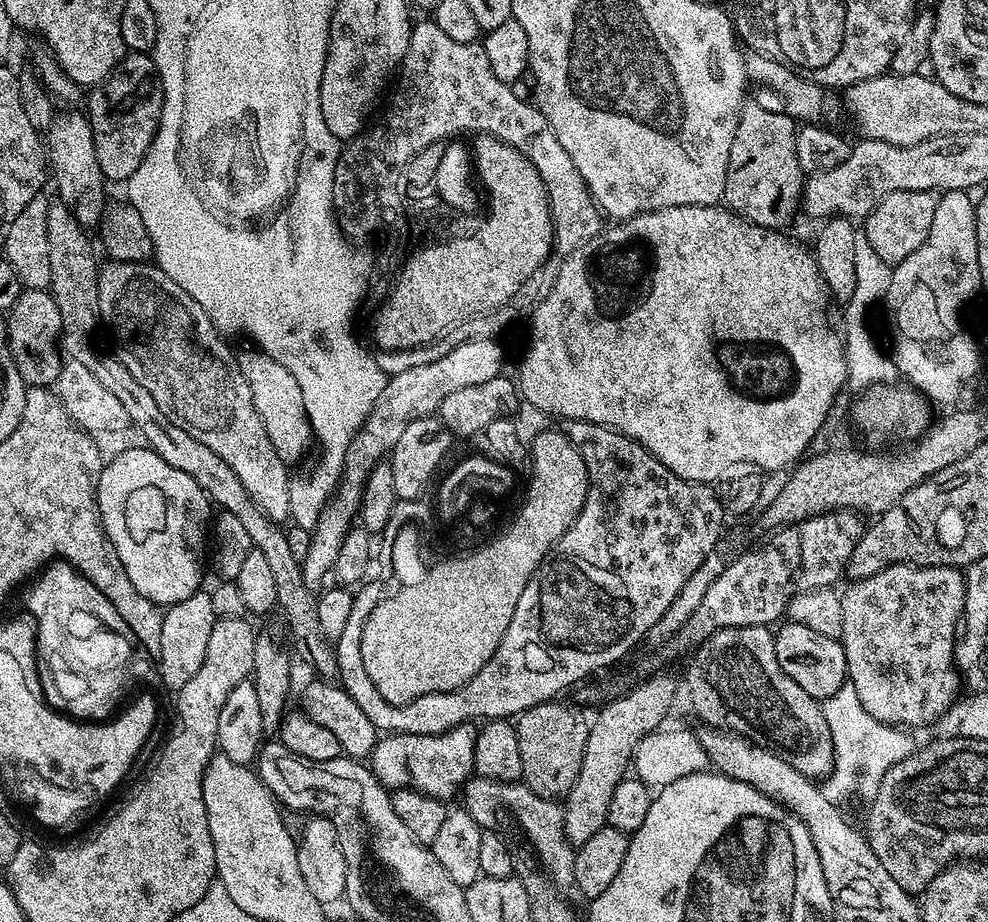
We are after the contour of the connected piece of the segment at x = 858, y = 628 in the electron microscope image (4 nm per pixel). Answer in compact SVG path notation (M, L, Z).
M892 564L886 570L878 570L878 574L870 574L870 578L852 580L848 589L843 589L840 601L842 602L842 634L839 641L844 646L846 666L848 667L848 680L857 690L861 705L880 722L899 726L901 729L913 730L923 724L935 725L941 716L946 715L949 709L957 703L956 691L962 688L960 670L954 659L958 639L958 629L964 618L964 599L966 598L966 576L959 568L946 566L930 566L925 568L922 564Z

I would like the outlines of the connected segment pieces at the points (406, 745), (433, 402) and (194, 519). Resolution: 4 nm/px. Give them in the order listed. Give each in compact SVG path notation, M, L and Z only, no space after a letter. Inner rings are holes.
M465 722L436 736L406 732L381 735L370 757L372 773L389 790L416 788L422 794L430 794L445 802L451 801L451 796L455 792L457 795L473 775L477 731L475 723Z
M430 362L429 365L416 366L397 376L387 377L378 402L374 402L366 422L360 427L360 433L354 437L344 456L342 483L328 501L328 505L320 512L316 527L311 529L310 550L302 561L304 581L308 583L309 588L319 589L325 583L323 580L333 575L338 562L338 550L342 550L342 542L357 519L362 492L372 467L381 463L391 453L392 447L398 442L398 438L402 438L411 420L420 420L439 409L442 403L440 392L444 392L444 388L440 388L440 372L444 372L444 368L440 368L440 364Z
M147 446L128 448L116 457L109 459L104 465L104 472L96 487L96 504L100 508L100 521L104 524L104 532L110 538L114 550L118 550L118 558L122 558L122 566L126 566L126 574L130 582L141 594L146 594L150 602L161 606L171 606L190 598L201 591L200 553L205 553L206 540L200 536L209 535L210 516L208 520L209 497L190 478L190 474L182 474L182 470L174 470L157 452Z

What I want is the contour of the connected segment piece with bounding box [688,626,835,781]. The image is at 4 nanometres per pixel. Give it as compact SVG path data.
M742 626L719 628L712 637L691 653L688 664L688 700L703 725L745 736L753 744L769 748L778 758L786 758L794 770L811 780L829 777L835 762L835 750L830 730L821 708L821 701L814 699L782 666L778 666L778 650L773 629L768 626Z

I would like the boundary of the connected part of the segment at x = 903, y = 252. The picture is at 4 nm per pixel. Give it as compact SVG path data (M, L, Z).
M926 189L898 190L886 194L863 221L862 235L868 239L870 246L874 246L874 254L878 254L882 262L898 266L910 258L910 254L914 254L922 242L926 242L930 234L930 222L934 222L934 210L938 210L939 201L940 196L935 191Z

